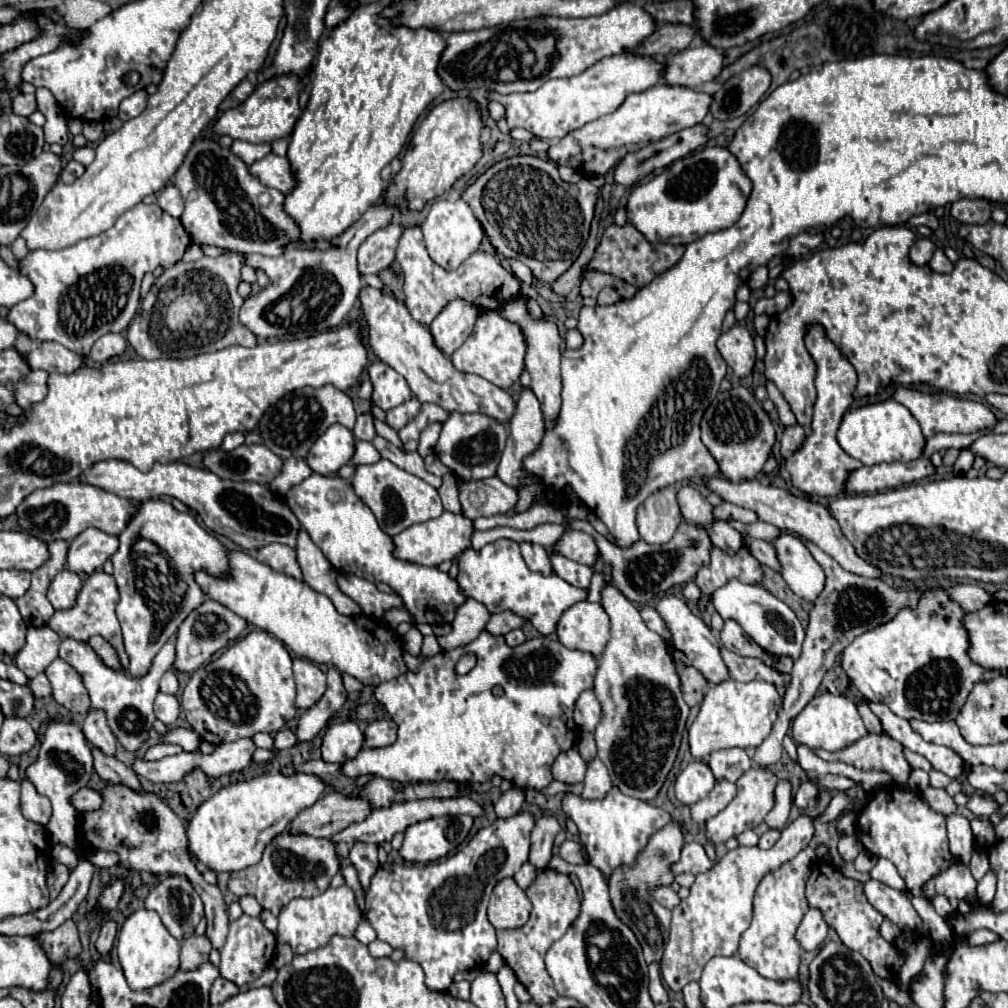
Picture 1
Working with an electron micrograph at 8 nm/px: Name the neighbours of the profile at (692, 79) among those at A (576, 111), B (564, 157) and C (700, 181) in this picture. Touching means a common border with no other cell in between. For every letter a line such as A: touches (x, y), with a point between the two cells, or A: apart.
A: touches (664, 69)
B: touches (680, 85)
C: apart

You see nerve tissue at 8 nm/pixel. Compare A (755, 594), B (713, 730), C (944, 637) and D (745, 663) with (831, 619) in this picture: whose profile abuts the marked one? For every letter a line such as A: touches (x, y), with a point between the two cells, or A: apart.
A: touches (802, 644)
B: touches (773, 724)
C: touches (888, 621)
D: touches (788, 681)

